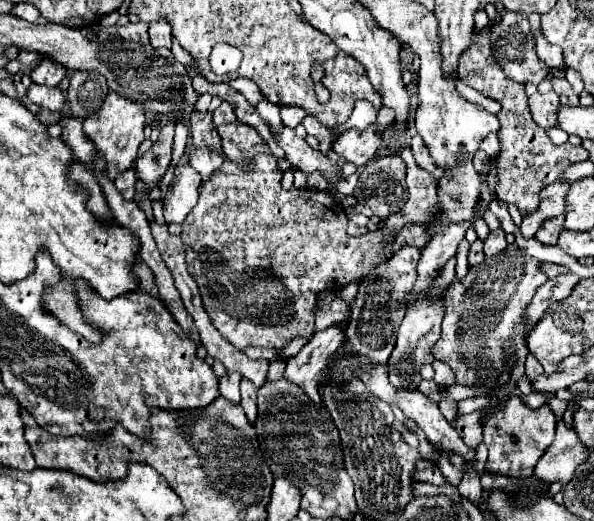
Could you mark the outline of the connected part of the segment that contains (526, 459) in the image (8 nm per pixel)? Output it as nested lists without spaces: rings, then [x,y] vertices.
[[[518,397],[508,399],[506,407],[492,413],[484,425],[484,445],[490,451],[486,473],[516,477],[516,479],[534,477],[536,461],[544,455],[544,449],[548,449],[548,445],[552,443],[554,425],[556,425],[556,417],[548,405],[530,409]]]

